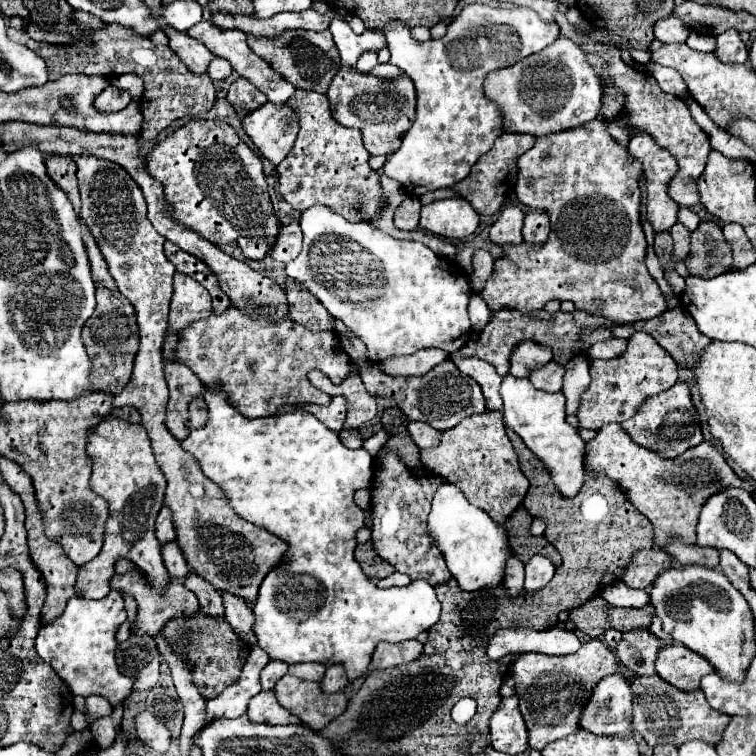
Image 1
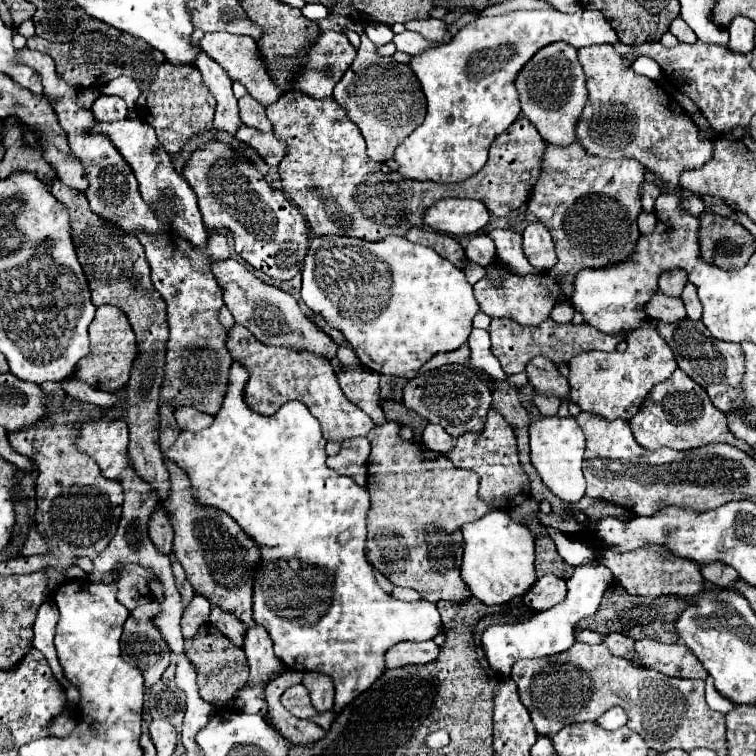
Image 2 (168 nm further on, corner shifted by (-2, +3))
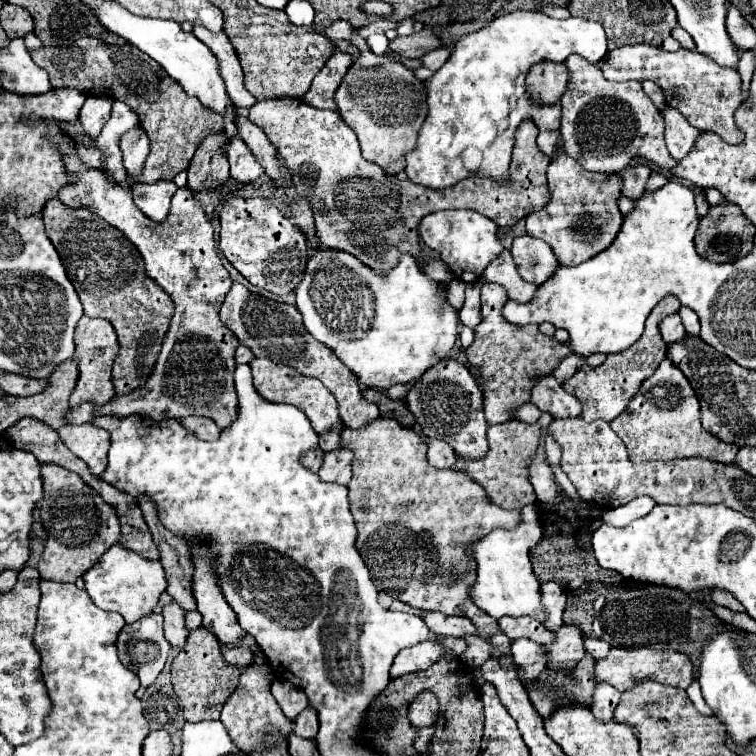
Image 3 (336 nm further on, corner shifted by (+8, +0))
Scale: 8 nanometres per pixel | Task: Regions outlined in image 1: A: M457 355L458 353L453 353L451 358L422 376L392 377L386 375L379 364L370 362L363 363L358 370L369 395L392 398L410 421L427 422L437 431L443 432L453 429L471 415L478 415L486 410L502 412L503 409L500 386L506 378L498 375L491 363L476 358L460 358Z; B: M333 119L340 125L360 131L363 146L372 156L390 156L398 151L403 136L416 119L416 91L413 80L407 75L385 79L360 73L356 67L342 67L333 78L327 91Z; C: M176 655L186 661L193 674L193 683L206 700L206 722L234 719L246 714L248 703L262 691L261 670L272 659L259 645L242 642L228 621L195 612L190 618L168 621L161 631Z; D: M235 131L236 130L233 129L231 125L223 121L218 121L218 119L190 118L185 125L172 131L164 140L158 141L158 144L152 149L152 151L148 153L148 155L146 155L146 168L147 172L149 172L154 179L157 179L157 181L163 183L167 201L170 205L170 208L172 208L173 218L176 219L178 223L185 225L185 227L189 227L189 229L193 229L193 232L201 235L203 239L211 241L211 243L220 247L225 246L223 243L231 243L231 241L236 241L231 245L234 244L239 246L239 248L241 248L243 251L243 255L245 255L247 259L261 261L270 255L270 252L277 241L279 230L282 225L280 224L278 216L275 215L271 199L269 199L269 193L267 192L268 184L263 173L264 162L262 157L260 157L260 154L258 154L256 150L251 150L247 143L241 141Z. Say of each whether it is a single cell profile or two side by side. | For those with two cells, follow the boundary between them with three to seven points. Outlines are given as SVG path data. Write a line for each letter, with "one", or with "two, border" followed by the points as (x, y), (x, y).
A: two, border (451, 358), (452, 362), (463, 374), (471, 377), (479, 385), (485, 400), (486, 409)
B: one
C: two, border (251, 646), (248, 657), (236, 681), (229, 684), (217, 696), (206, 700)
D: one

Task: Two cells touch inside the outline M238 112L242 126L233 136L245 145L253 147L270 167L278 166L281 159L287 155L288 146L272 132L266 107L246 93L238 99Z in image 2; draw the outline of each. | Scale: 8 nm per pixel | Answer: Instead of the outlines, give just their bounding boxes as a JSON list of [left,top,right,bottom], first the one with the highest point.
[[238,93,272,132],[233,124,287,167]]

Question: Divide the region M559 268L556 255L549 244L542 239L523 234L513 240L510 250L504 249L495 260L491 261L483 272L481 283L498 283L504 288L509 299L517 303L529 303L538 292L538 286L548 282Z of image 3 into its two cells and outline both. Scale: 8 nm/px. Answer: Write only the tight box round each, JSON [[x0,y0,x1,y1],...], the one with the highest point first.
[[510,234,560,286],[481,249,538,303]]

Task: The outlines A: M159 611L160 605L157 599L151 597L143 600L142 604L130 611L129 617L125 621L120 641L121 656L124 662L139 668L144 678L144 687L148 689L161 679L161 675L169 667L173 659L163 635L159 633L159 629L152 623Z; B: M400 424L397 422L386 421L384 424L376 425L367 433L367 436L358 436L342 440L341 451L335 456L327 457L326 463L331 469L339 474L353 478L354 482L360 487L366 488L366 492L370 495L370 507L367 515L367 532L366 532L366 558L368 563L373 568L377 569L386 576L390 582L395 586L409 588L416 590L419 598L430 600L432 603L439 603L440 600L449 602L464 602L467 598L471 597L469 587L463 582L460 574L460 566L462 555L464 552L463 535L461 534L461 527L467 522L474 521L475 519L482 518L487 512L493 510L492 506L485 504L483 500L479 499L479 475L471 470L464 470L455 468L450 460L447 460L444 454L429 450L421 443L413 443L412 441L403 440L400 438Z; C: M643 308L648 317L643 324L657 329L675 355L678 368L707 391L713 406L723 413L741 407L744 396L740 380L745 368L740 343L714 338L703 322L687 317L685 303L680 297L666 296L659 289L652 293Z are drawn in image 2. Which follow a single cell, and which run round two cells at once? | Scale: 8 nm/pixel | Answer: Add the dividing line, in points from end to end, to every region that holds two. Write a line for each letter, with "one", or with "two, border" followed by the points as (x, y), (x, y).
A: one
B: two, border (366, 436), (370, 444), (370, 450), (366, 459), (366, 487)
C: two, border (686, 317), (673, 322), (648, 318)

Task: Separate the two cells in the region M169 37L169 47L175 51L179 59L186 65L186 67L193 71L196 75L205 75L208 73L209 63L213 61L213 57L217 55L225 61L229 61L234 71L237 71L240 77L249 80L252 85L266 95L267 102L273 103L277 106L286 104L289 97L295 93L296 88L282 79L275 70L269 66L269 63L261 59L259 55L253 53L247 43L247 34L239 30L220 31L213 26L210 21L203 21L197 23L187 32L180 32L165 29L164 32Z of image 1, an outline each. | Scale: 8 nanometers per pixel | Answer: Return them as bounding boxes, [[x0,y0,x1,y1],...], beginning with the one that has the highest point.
[[187,21,296,106],[164,29,213,75]]

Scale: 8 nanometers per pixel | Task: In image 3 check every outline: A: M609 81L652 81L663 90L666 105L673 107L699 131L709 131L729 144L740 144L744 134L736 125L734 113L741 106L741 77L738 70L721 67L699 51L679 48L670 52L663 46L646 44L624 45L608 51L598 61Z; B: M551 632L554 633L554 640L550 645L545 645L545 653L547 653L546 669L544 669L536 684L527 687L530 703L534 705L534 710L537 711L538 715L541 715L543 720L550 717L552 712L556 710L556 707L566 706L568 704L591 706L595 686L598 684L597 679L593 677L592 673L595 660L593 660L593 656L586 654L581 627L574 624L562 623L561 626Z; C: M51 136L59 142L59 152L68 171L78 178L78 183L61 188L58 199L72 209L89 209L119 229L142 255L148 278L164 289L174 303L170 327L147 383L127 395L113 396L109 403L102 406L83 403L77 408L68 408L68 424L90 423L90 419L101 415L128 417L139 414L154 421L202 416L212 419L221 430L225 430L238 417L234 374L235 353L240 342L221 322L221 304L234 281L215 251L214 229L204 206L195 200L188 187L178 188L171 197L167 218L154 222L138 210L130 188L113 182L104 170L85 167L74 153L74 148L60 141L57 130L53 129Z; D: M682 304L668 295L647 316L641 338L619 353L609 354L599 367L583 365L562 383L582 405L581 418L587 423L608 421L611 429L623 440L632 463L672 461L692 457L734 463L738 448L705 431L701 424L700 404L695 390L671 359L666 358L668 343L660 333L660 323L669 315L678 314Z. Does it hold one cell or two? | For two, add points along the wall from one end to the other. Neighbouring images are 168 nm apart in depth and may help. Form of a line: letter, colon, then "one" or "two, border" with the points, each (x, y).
A: one
B: two, border (586, 654), (574, 666), (570, 674), (546, 668)
C: one
D: two, border (666, 358), (638, 387), (626, 404), (626, 407), (609, 422)

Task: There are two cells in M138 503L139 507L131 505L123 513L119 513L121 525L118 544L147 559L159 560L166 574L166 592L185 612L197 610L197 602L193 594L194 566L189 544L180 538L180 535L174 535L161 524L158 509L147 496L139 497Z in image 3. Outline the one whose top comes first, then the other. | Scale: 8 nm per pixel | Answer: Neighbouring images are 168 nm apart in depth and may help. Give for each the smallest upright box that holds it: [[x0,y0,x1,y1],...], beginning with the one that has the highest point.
[[138,496,197,612],[118,505,160,560]]

